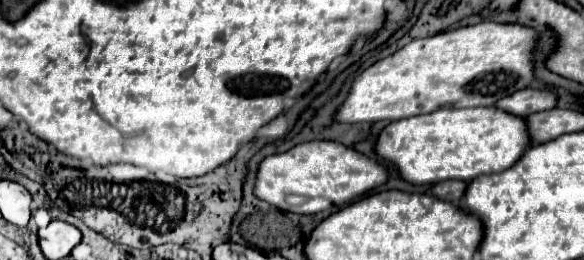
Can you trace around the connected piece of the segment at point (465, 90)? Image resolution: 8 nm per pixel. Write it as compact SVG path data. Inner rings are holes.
M480 22L466 28L438 32L428 38L412 40L394 54L374 62L370 68L360 72L346 100L332 114L334 122L340 124L358 124L358 122L382 122L382 120L402 120L408 116L430 114L440 108L474 108L474 106L492 106L496 100L522 90L532 84L532 46L536 32L520 24L494 24Z

